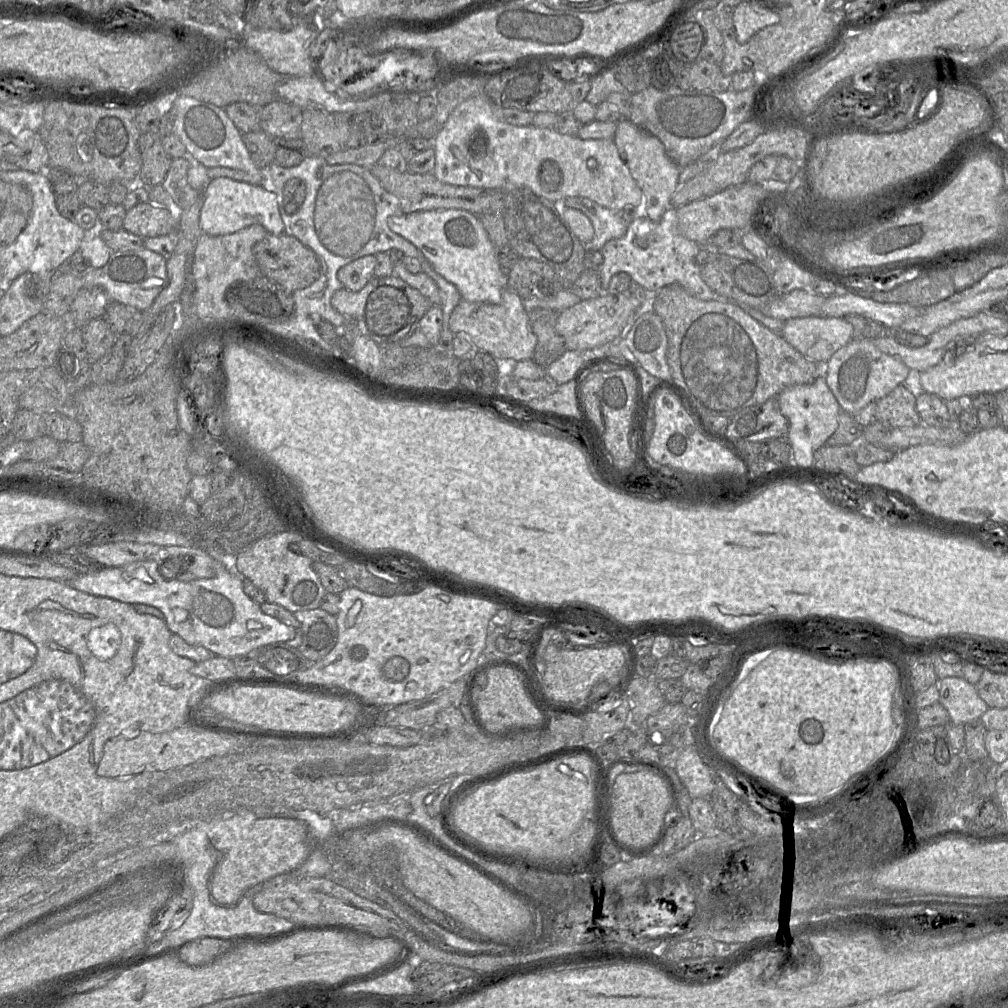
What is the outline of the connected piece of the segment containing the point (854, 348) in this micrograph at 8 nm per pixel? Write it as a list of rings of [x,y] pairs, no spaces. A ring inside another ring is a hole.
[[[855,337],[848,344],[837,350],[825,365],[822,365],[826,383],[841,410],[851,415],[857,414],[870,402],[876,402],[888,395],[895,387],[905,382],[910,372],[910,369],[902,361],[879,350],[872,343],[872,340]]]

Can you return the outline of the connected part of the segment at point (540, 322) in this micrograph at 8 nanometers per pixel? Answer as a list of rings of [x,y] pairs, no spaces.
[[[537,308],[528,312],[531,331],[537,337],[532,360],[545,368],[558,358],[565,350],[564,338],[556,331],[559,312]]]

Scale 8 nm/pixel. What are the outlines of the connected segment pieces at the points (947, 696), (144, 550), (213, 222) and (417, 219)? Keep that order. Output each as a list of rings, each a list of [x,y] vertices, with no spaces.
[[[946,677],[939,680],[938,686],[938,702],[948,711],[951,724],[974,721],[989,708],[978,695],[976,686],[962,677]]]
[[[111,541],[105,544],[94,545],[79,551],[89,559],[96,562],[100,567],[115,568],[128,565],[130,563],[152,560],[157,563],[163,563],[164,559],[168,557],[183,557],[184,556],[174,556],[170,551],[167,550],[167,546],[158,546],[149,543],[139,543],[131,541]]]
[[[227,177],[210,179],[203,190],[203,206],[200,212],[202,233],[210,236],[222,236],[254,224],[264,227],[268,234],[278,236],[284,233],[277,195],[261,185],[252,185]]]
[[[462,209],[417,211],[390,217],[388,226],[394,233],[401,235],[419,249],[434,270],[457,287],[462,299],[472,302],[500,303],[503,291],[507,288],[507,275],[498,263],[496,247],[491,242],[479,216]]]

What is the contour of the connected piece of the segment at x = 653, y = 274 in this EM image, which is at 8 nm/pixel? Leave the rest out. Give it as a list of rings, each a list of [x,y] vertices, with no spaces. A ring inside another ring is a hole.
[[[669,208],[657,222],[646,217],[638,217],[629,223],[624,236],[611,239],[604,244],[600,250],[603,262],[597,269],[601,277],[601,294],[607,293],[613,275],[625,272],[633,282],[650,294],[671,284],[679,284],[689,294],[700,300],[707,301],[714,297],[723,297],[703,281],[700,275],[701,267],[696,263],[696,255],[701,246],[679,233],[676,209]]]

